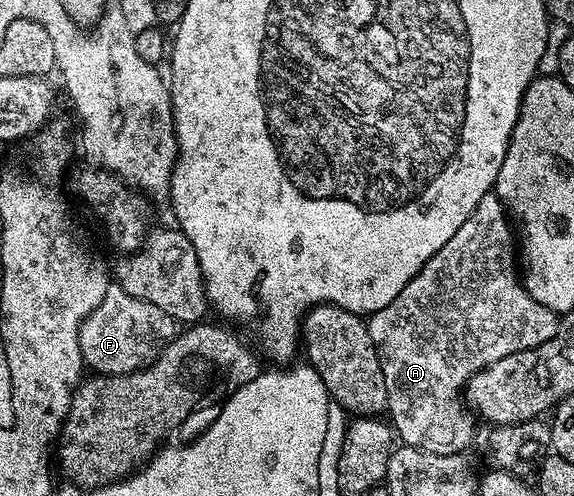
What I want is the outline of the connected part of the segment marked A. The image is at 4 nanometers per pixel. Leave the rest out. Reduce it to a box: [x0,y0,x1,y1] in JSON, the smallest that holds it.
[367,193,557,455]

